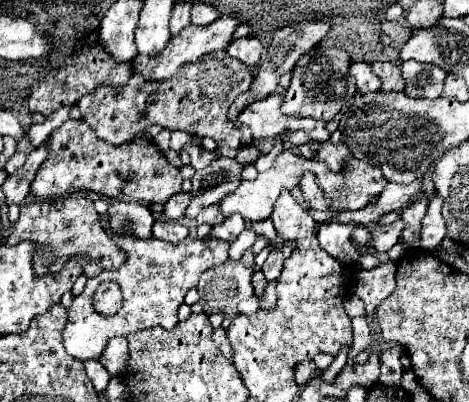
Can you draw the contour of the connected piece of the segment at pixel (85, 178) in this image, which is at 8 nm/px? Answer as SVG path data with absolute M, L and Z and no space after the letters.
M67 120L51 132L47 144L47 160L31 182L31 196L35 198L63 198L73 192L91 190L113 200L165 204L173 194L181 192L183 178L179 168L171 166L153 142L133 140L123 146L111 146L97 138L83 120Z

